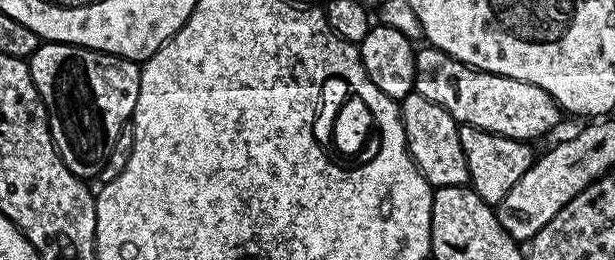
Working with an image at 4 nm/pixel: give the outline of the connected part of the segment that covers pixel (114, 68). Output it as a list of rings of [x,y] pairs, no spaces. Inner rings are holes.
[[[46,41],[27,61],[31,80],[49,115],[49,131],[63,164],[76,178],[96,179],[115,148],[115,140],[119,140],[119,132],[133,117],[135,100],[139,100],[141,66],[118,54]]]

